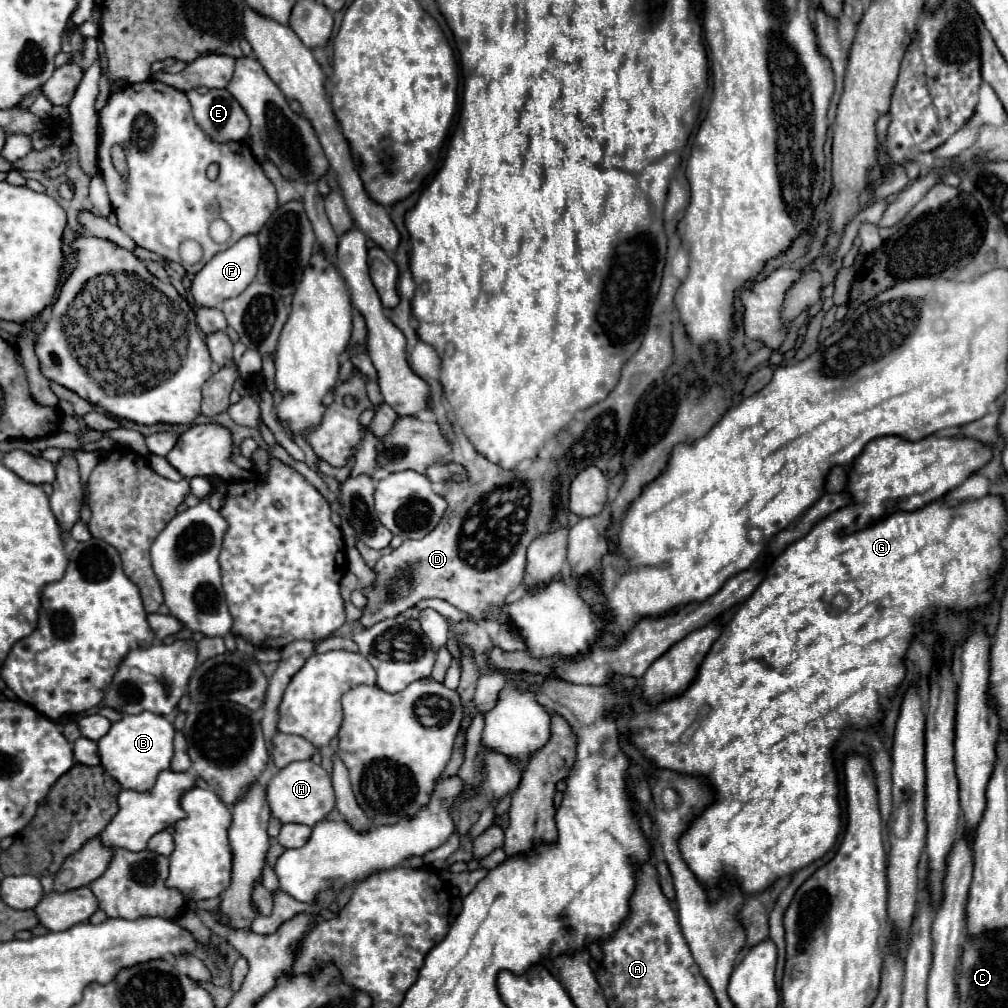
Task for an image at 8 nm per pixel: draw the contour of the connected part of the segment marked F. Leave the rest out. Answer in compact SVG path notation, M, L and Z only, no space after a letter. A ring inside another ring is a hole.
M244 235L240 241L236 241L226 251L216 253L216 257L212 257L212 261L208 261L196 273L196 277L192 281L192 287L190 287L192 297L202 307L220 307L224 299L240 295L254 281L256 271L258 271L258 263L260 263L258 239L256 239L256 235Z

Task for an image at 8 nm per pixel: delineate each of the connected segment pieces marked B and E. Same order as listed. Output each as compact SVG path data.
M142 711L138 715L124 715L120 721L112 723L110 731L98 739L98 753L102 767L122 785L122 789L148 791L156 783L160 771L170 767L172 743L174 743L174 725L156 713Z
M210 89L206 95L186 93L196 123L216 141L242 141L248 137L250 121L240 103L226 89Z

